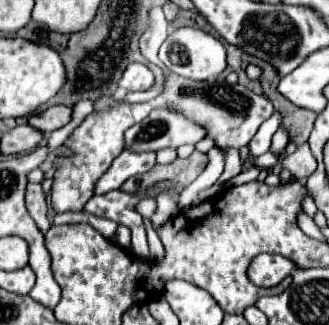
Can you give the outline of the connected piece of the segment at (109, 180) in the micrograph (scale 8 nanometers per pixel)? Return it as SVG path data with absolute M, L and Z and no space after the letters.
M123 150L113 164L109 166L109 170L97 180L95 186L95 194L105 194L109 190L119 190L119 186L137 174L149 172L155 166L155 154L129 154L127 150Z

